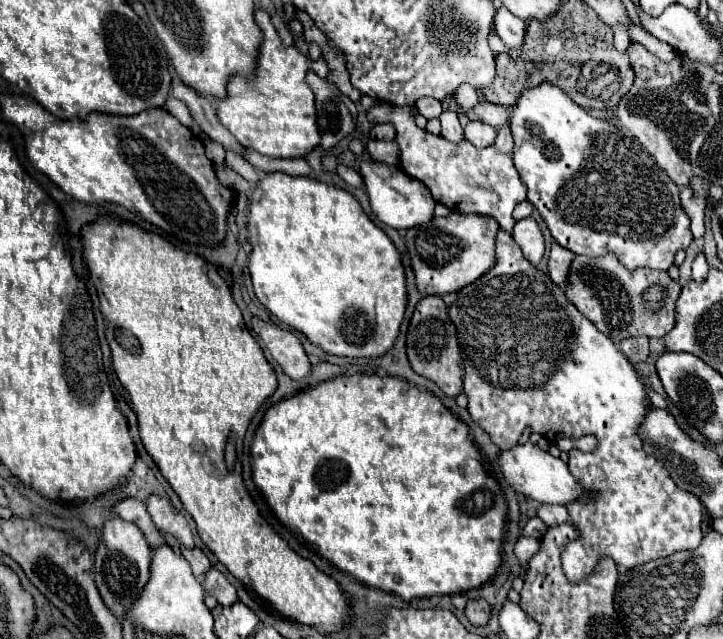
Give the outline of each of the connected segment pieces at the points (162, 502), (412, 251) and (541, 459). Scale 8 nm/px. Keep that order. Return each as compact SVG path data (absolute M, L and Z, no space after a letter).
M151 495L149 501L147 501L147 511L149 511L151 519L155 521L155 525L161 531L165 531L165 533L173 535L175 539L179 539L187 549L195 547L187 519L177 509L173 509L167 499Z
M451 213L447 217L433 217L429 223L413 227L405 233L405 245L411 257L415 283L421 295L445 295L463 289L481 277L495 261L497 221L483 215Z
M525 443L525 445L515 445L513 449L499 451L499 467L505 477L505 481L515 489L515 493L525 495L529 499L535 499L539 503L569 503L575 497L581 497L581 487L575 481L575 477L569 473L567 463L563 463L559 457L549 455L547 451L539 449L535 443Z

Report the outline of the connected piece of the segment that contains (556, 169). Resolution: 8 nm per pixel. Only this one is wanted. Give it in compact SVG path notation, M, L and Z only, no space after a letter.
M541 83L525 89L515 105L509 107L509 129L515 141L513 165L527 185L527 199L541 213L553 239L561 247L587 257L615 253L631 271L639 267L667 271L673 265L675 253L687 249L693 241L689 219L679 203L679 189L657 169L637 139L619 133L619 129L607 121L591 117L573 103L567 93L557 89L557 85Z

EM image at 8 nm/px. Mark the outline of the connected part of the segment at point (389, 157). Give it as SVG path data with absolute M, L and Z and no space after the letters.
M369 139L365 147L373 161L381 161L387 165L397 165L397 161L399 161L399 147L393 141Z

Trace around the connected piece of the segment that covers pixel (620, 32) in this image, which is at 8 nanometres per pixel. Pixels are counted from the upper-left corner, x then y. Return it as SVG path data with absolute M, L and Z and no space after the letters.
M613 25L611 29L613 29L613 33L615 33L615 37L613 37L615 47L617 47L619 51L625 51L627 45L629 45L629 41L631 41L629 35L627 35L627 29L625 29L623 25Z

